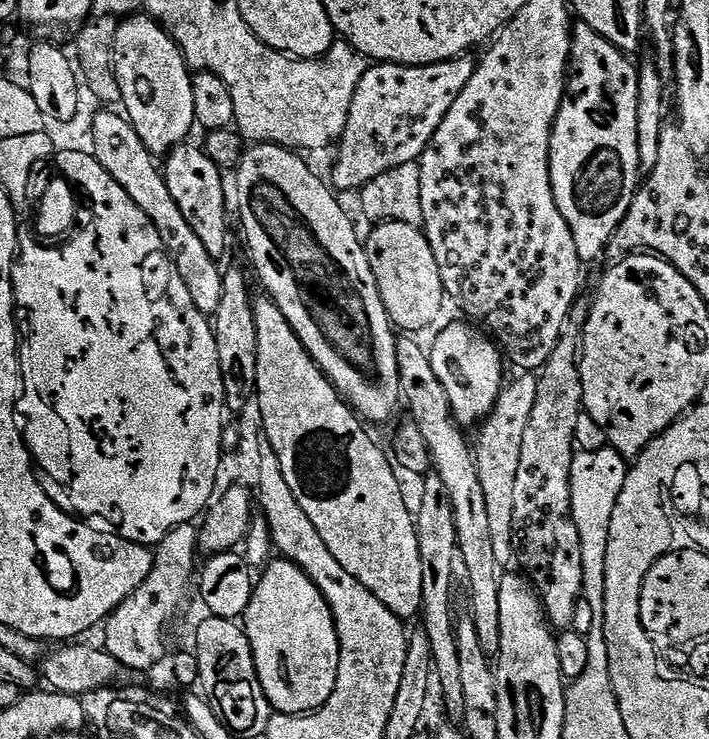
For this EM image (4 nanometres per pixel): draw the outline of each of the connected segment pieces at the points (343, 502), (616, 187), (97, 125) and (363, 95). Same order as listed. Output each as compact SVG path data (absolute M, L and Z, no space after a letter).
M270 298L263 299L257 299L252 305L257 326L254 397L260 403L263 435L267 436L277 455L286 485L313 523L327 555L329 552L345 568L343 571L347 575L371 590L393 614L405 622L411 621L411 616L422 608L426 564L421 557L416 521L413 513L408 513L408 504L404 501L404 492L394 470L396 468L388 462L385 449L379 448L364 433L365 425L357 419L353 409L333 387L332 381L321 372L317 361L305 350L304 343L296 336L292 324L286 322L279 306Z
M580 22L573 27L564 101L552 121L548 143L548 178L552 184L552 198L568 223L576 243L576 253L584 262L594 259L603 250L604 243L615 237L616 228L624 220L642 176L638 154L639 77L637 67L628 60L631 59L625 53L588 24Z
M106 111L110 112L100 112L92 120L92 155L116 179L118 186L122 186L122 190L126 190L126 194L134 198L137 206L151 218L152 225L160 231L164 248L171 256L182 282L186 282L186 290L190 290L190 298L196 309L205 314L216 313L223 292L221 266L216 265L219 263L206 254L205 247L190 230L186 218L182 218L157 161L144 148L144 143L138 138L131 124L119 111Z
M465 54L433 64L376 62L365 67L362 82L358 82L358 90L354 90L354 98L350 102L350 114L346 118L344 133L338 141L340 153L335 153L334 163L330 168L333 186L344 192L351 188L360 190L392 168L419 161L421 154L427 150L428 143L434 138L438 126L446 118L450 106L454 106L466 82L470 82L477 63L475 55L472 57L472 54Z

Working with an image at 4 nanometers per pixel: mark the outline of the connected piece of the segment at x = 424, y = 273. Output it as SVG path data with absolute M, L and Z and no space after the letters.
M402 221L377 223L372 237L366 240L366 264L369 264L370 275L376 279L378 300L384 303L388 316L397 324L397 329L405 328L408 332L420 332L428 328L440 316L440 307L446 304L444 283L434 262L434 250L430 250L428 240L417 226L404 224Z

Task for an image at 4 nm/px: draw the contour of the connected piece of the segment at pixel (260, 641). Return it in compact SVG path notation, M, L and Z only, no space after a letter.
M295 564L291 568L276 568L284 576L268 576L268 596L252 593L246 613L248 641L252 643L252 659L256 678L263 699L273 704L273 709L281 713L284 708L303 708L311 714L321 708L332 697L336 689L336 671L340 665L340 639L336 633L336 623L332 621L332 610L328 606L325 593L319 592L318 584Z

